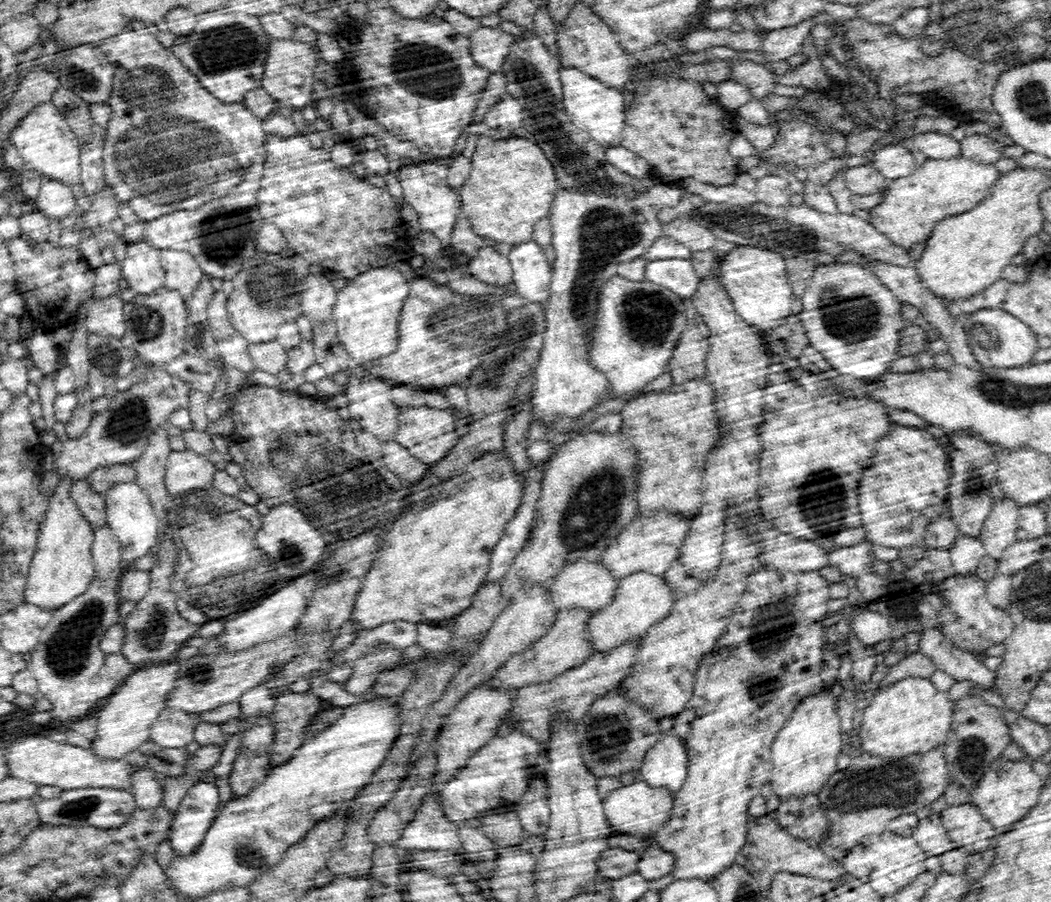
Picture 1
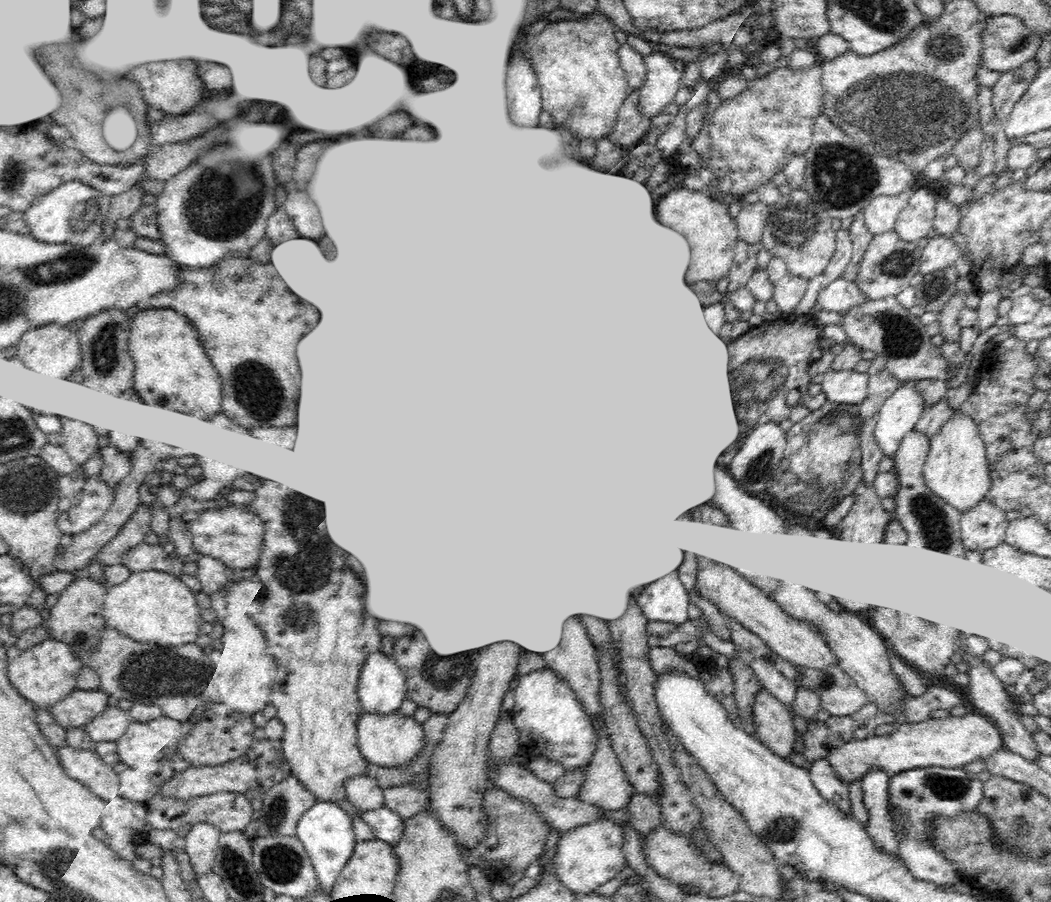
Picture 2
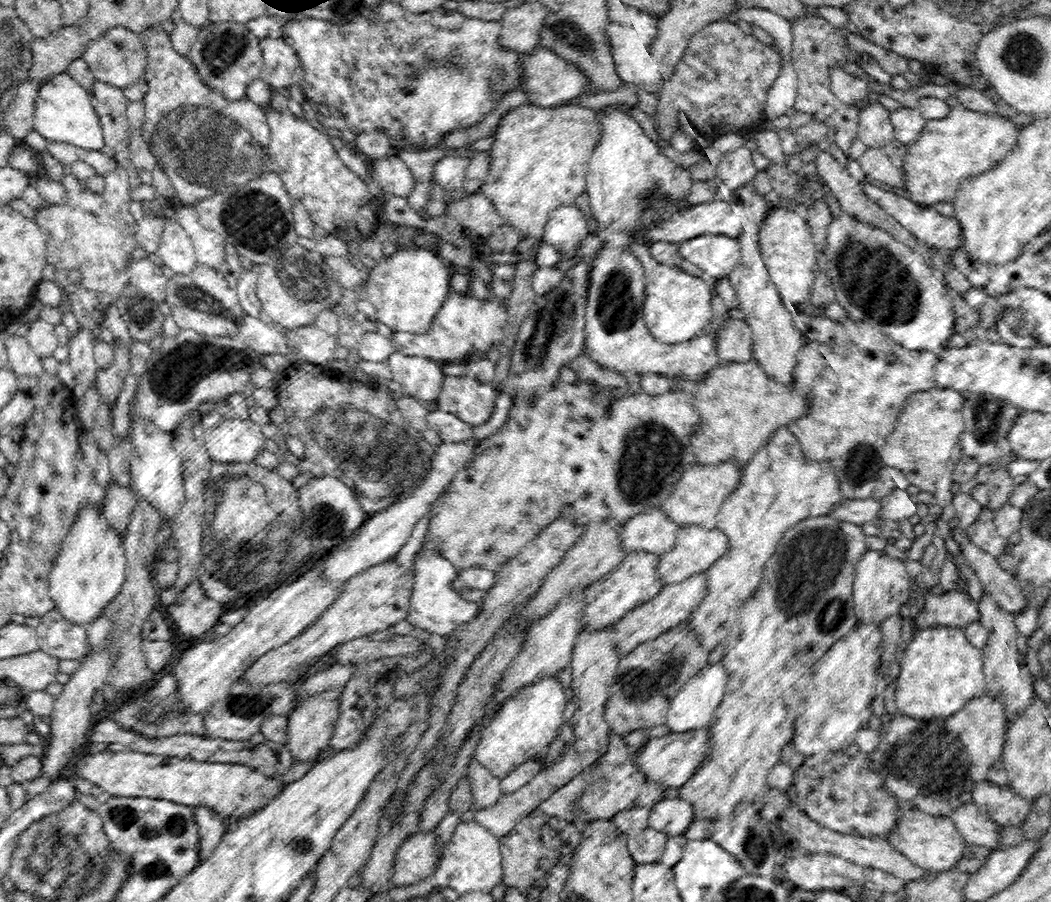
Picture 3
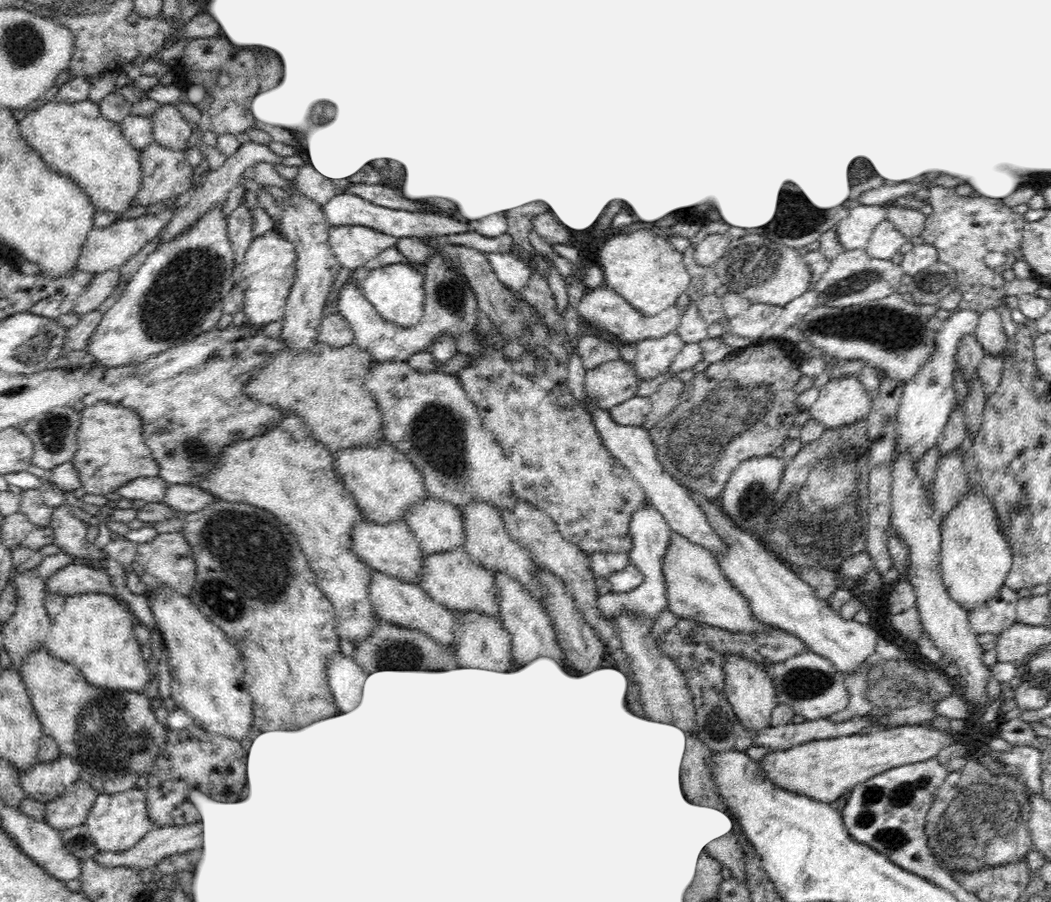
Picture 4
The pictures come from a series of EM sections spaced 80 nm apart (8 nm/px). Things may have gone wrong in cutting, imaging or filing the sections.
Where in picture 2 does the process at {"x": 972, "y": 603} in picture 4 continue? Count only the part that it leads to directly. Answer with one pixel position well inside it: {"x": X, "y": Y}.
{"x": 954, "y": 468}

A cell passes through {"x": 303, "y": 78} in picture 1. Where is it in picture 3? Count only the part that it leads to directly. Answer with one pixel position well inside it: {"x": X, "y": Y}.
{"x": 282, "y": 67}

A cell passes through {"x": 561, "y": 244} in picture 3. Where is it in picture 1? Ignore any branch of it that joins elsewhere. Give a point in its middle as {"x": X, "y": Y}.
{"x": 533, "y": 274}

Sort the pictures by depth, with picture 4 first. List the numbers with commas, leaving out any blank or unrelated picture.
4, 3, 2, 1

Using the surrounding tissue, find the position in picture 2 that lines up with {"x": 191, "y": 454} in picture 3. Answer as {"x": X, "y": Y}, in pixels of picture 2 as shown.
{"x": 876, "y": 394}

